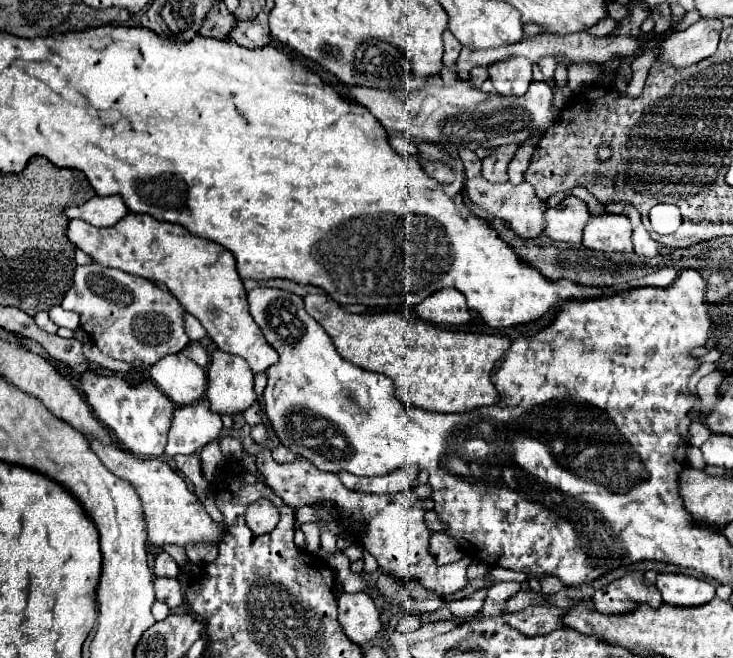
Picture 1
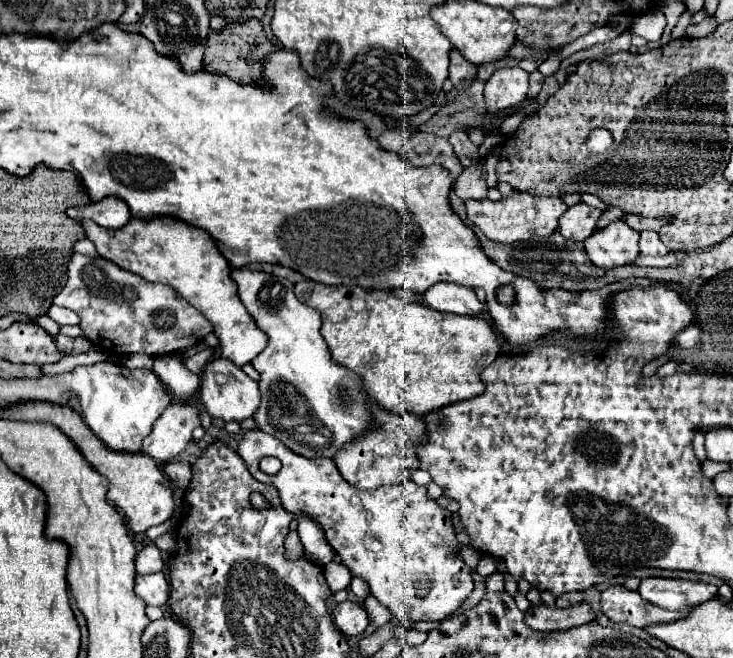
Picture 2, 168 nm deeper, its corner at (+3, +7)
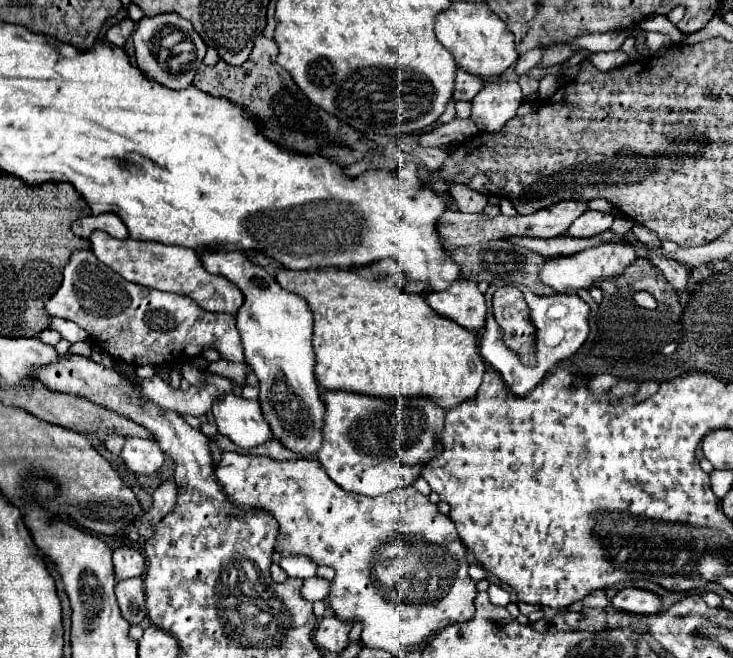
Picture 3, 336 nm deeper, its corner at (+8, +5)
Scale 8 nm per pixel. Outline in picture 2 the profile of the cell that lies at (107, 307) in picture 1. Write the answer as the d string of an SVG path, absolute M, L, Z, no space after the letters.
M83 254L71 256L67 270L67 284L53 298L53 304L77 312L81 318L79 326L83 330L83 336L89 338L95 348L101 348L109 354L133 354L133 352L143 352L149 356L173 354L193 346L211 332L211 324L171 286L147 282L141 276L115 266L105 258L89 258Z

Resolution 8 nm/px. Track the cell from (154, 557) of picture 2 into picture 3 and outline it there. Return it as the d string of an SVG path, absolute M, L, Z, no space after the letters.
M128 546L116 548L112 554L112 562L114 562L114 574L116 580L126 580L126 578L136 578L142 576L146 572L146 560L144 556Z

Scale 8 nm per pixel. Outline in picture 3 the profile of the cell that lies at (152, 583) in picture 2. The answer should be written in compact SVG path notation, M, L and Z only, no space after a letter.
M132 578L132 580L122 580L116 584L116 598L122 616L130 624L140 624L144 622L148 610L146 610L146 594L144 594L144 580L142 578Z

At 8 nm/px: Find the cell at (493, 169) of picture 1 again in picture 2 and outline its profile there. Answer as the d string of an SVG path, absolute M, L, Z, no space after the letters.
M475 166L471 170L465 168L453 188L455 188L457 196L463 200L469 200L469 198L481 200L487 196L487 190L489 190L487 188L487 174L481 166Z

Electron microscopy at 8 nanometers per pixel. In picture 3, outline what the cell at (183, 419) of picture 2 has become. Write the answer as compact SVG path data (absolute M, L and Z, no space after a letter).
M126 438L120 458L124 460L128 472L136 476L152 474L164 462L164 454L160 446L154 440L144 440L144 438Z

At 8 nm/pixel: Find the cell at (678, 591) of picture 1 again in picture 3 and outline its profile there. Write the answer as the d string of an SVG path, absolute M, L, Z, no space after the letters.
M624 588L612 598L612 608L628 614L652 614L660 608L660 598L648 590Z

